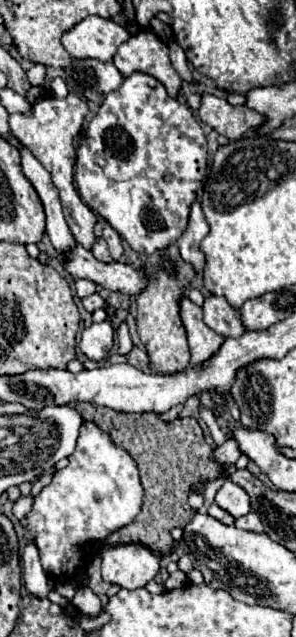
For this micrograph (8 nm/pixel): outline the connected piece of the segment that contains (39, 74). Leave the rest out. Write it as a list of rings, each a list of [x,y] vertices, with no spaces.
[[[35,64],[29,72],[27,72],[27,78],[33,86],[41,86],[43,80],[45,80],[45,66],[43,64]]]

